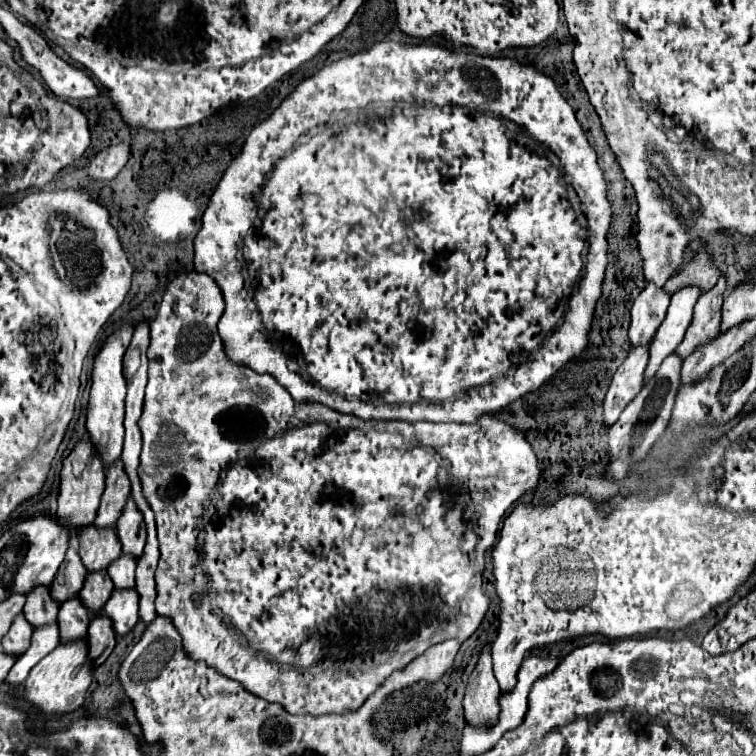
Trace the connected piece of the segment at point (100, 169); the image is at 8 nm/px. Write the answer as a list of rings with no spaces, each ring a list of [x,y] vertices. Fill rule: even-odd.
[[[123,141],[115,147],[107,147],[95,155],[95,159],[89,165],[89,177],[97,181],[109,181],[113,179],[129,161],[131,155],[131,143]]]

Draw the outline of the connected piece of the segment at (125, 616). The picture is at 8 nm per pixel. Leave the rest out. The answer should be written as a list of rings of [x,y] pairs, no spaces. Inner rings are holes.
[[[115,589],[113,597],[105,603],[103,613],[113,621],[113,631],[117,635],[125,635],[139,621],[137,615],[139,595],[135,589]]]

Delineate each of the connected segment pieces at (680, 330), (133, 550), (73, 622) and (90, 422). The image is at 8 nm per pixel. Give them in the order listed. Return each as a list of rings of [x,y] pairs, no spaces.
[[[685,287],[671,297],[667,317],[661,323],[661,327],[659,327],[651,347],[649,347],[649,361],[645,367],[643,383],[649,381],[649,377],[653,377],[653,373],[657,373],[657,369],[661,367],[661,361],[677,349],[679,341],[683,341],[683,335],[691,323],[693,307],[695,307],[697,299],[699,299],[697,287],[691,287],[691,289]]]
[[[129,499],[129,503],[125,505],[125,511],[119,517],[115,531],[117,531],[119,543],[121,543],[121,551],[139,559],[143,553],[143,547],[145,547],[145,523],[143,523],[143,515],[135,507],[133,499]]]
[[[71,597],[59,609],[59,617],[57,617],[57,623],[61,625],[61,641],[59,643],[77,641],[77,637],[85,637],[89,621],[91,621],[91,617],[89,617],[87,609],[81,605],[79,597]]]
[[[123,327],[117,333],[113,333],[107,343],[103,345],[101,353],[95,359],[95,367],[93,367],[93,385],[91,385],[91,399],[89,399],[89,409],[87,409],[87,431],[91,437],[93,447],[97,449],[97,453],[103,457],[103,465],[105,471],[113,465],[113,461],[119,459],[121,449],[123,449],[123,417],[125,417],[125,379],[123,379],[123,353],[129,347],[133,335],[133,327]]]

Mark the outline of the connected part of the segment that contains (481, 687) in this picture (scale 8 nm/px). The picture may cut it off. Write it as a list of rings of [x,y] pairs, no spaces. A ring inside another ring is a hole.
[[[491,647],[483,649],[483,655],[469,677],[465,693],[465,719],[473,727],[487,729],[497,723],[499,717],[499,685],[493,679],[491,669]]]

